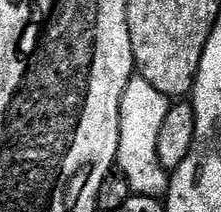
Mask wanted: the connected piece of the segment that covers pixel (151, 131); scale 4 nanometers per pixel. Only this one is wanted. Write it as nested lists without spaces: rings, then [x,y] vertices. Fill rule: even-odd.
[[[133,76],[126,84],[126,92],[120,105],[120,143],[116,161],[118,170],[124,173],[125,180],[133,186],[136,194],[160,196],[167,191],[169,175],[159,160],[156,141],[169,106],[168,95],[158,92],[158,88],[150,84],[150,80]]]

